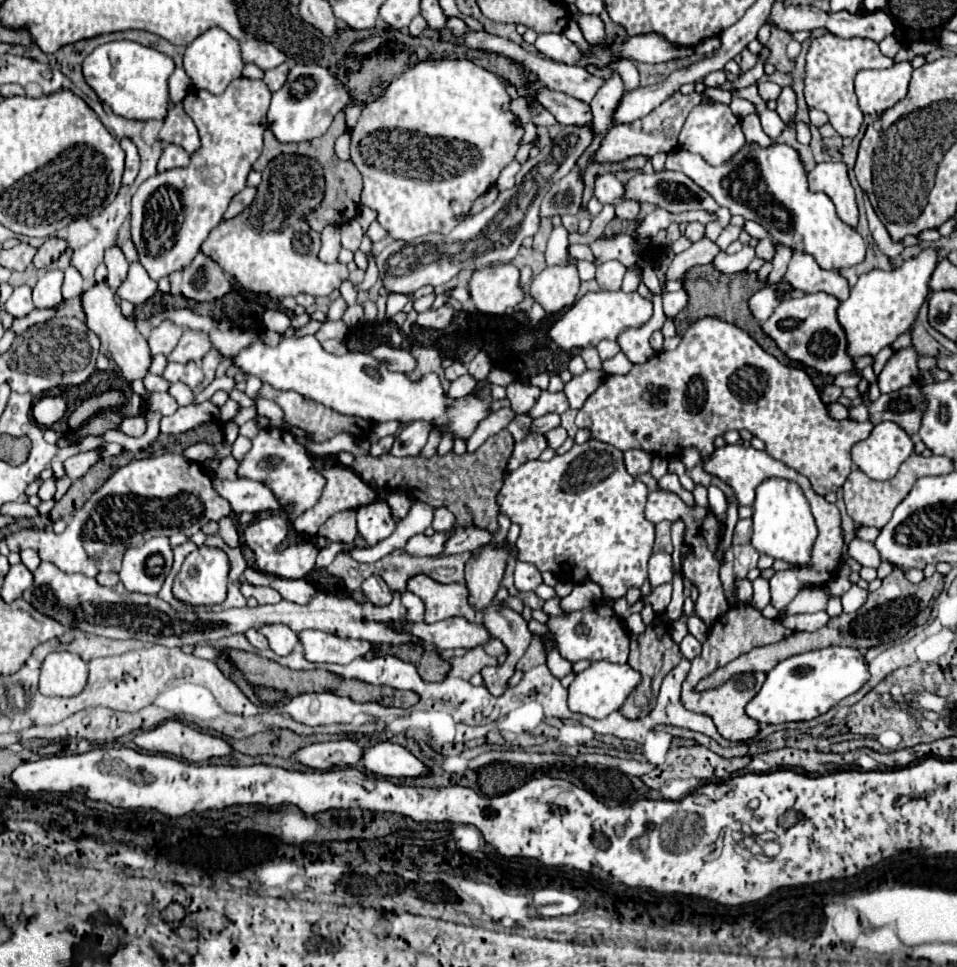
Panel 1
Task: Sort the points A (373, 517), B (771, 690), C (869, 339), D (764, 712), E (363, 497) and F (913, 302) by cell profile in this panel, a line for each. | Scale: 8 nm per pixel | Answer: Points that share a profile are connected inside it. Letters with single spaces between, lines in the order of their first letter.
A
B D
C F
E

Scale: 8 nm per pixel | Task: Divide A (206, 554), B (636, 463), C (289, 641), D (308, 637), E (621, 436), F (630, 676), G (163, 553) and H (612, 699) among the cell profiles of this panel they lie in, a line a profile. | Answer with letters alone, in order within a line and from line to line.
A
B
C
D
E
F H
G

